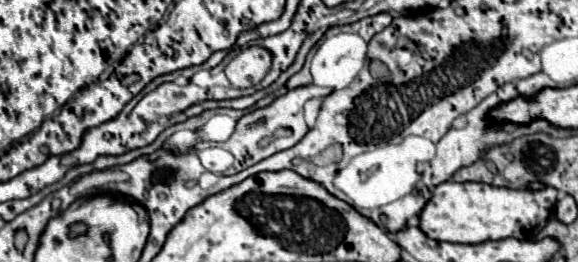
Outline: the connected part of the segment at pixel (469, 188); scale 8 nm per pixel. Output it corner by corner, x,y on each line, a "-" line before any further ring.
444,181
432,189
430,201
420,211
420,229
436,241
450,243
482,243
506,237
530,239
546,225
554,213
558,201
558,191
554,187
544,187
540,191
532,189
508,189
494,187
488,183
456,183

